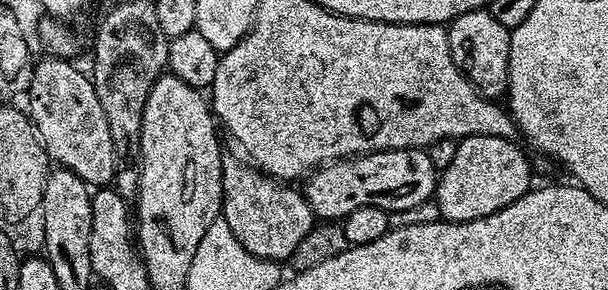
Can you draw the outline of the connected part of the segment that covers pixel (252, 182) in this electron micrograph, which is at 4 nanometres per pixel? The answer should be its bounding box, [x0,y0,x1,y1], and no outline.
[222,156,314,261]

